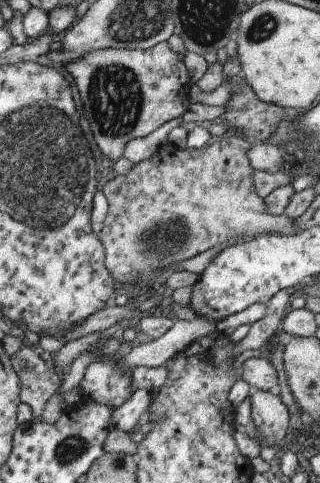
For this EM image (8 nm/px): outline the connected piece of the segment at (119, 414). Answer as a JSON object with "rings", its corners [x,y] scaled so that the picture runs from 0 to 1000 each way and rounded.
{"rings":[[[428,805],[400,830],[359,847],[344,861],[353,884],[381,892],[406,892],[431,878],[456,851],[463,839],[475,834],[475,814],[459,805]]]}

